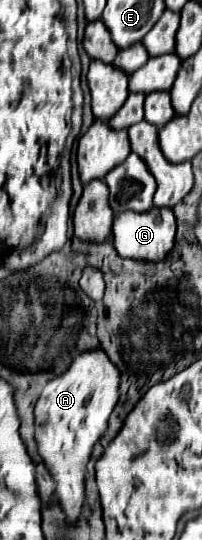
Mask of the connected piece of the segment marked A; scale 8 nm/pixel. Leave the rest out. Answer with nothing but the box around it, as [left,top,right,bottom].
[35,349,119,521]

